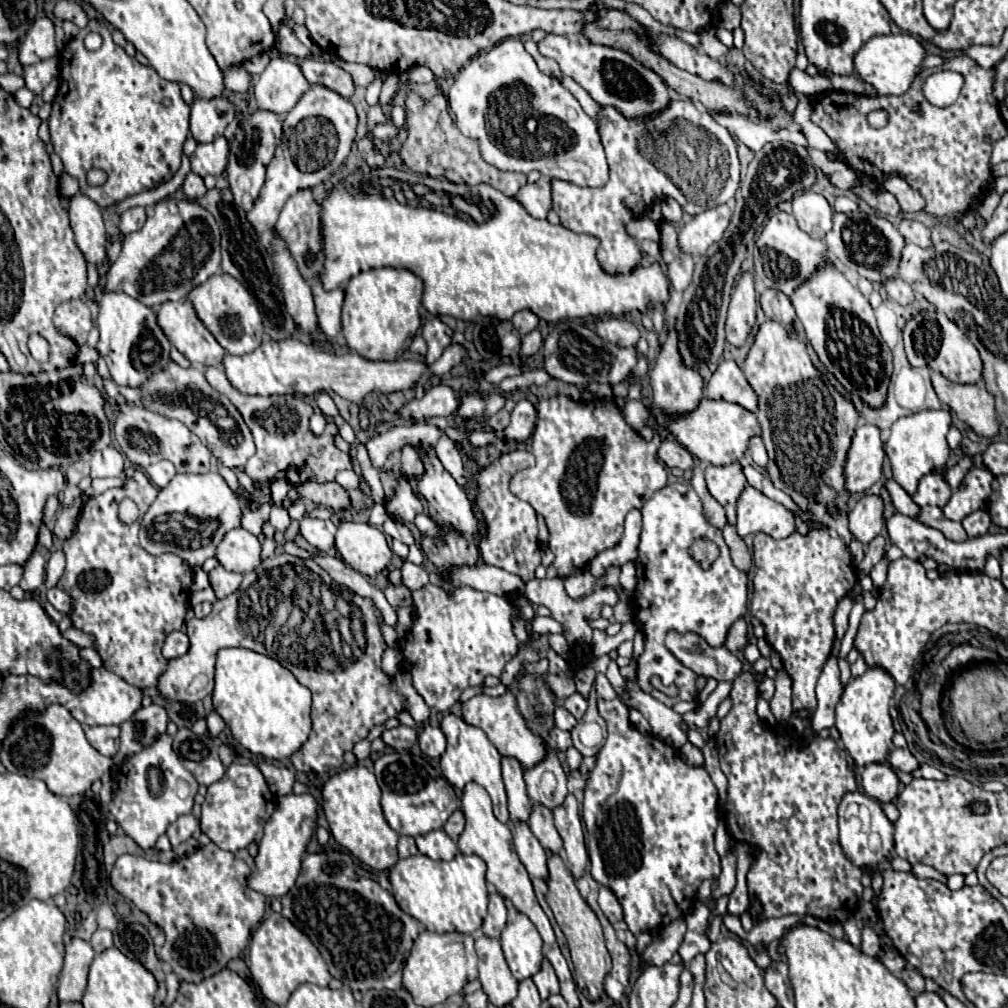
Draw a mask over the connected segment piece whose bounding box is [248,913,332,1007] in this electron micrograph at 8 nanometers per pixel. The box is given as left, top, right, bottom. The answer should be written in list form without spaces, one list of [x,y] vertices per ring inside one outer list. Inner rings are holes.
[[[270,913],[266,919],[262,919],[260,927],[252,933],[248,967],[262,995],[280,1007],[288,1003],[288,997],[298,985],[316,983],[320,987],[326,987],[328,981],[332,979],[324,959],[320,957],[320,951],[312,945],[312,941],[300,929],[296,929],[280,913]]]

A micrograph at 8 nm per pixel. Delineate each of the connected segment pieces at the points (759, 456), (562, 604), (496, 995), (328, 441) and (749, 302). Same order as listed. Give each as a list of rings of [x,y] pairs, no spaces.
[[[756,435],[756,437],[752,437],[752,441],[750,441],[750,453],[752,453],[752,459],[754,459],[754,463],[758,463],[760,467],[766,467],[768,455],[766,455],[764,443],[762,443],[762,439],[760,439],[758,435]]]
[[[558,577],[556,579],[534,579],[534,581],[526,583],[524,595],[532,605],[546,605],[550,609],[552,617],[556,621],[560,621],[560,625],[564,627],[564,637],[572,649],[580,647],[580,645],[590,645],[590,641],[592,641],[590,621],[596,621],[600,617],[602,605],[616,605],[618,603],[618,595],[612,589],[598,589],[596,593],[592,593],[584,599],[578,599],[578,601],[570,599],[566,595],[566,591],[562,589],[562,579],[558,579]]]
[[[476,937],[476,953],[478,953],[478,969],[480,983],[488,999],[496,1007],[504,1007],[516,997],[516,979],[512,977],[504,953],[500,949],[500,939],[494,937]]]
[[[214,365],[206,367],[204,371],[206,381],[222,395],[226,395],[232,405],[242,413],[248,429],[254,435],[256,441],[256,455],[248,459],[244,465],[244,471],[254,481],[270,483],[274,479],[286,479],[292,485],[300,485],[306,481],[334,481],[338,471],[352,469],[352,457],[348,453],[342,453],[334,445],[334,437],[338,435],[338,427],[334,421],[326,423],[326,429],[322,435],[314,435],[310,431],[310,417],[314,409],[296,395],[272,395],[272,397],[250,397],[238,393],[226,379],[224,367]]]
[[[742,271],[736,277],[736,289],[732,291],[728,319],[726,319],[726,341],[742,347],[750,329],[756,321],[756,291],[754,291],[754,273]]]

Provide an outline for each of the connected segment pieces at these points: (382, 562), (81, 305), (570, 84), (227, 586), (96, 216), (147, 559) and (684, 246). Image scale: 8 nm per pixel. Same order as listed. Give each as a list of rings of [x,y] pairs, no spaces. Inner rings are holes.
[[[340,523],[336,531],[336,549],[348,567],[366,577],[376,577],[386,571],[392,559],[384,533],[370,523]]]
[[[68,301],[56,307],[54,313],[54,325],[58,333],[64,333],[76,345],[84,345],[88,339],[88,333],[92,329],[92,315],[84,301]]]
[[[564,77],[564,79],[562,79],[562,85],[578,99],[578,103],[582,105],[582,109],[584,109],[590,117],[596,119],[596,115],[598,115],[598,111],[600,111],[600,105],[598,105],[576,81],[572,81],[572,77]]]
[[[218,565],[216,569],[212,569],[208,573],[208,581],[210,581],[216,597],[222,599],[222,597],[228,597],[230,593],[234,593],[240,587],[242,575],[240,573],[228,573],[222,565]]]
[[[76,193],[68,199],[68,213],[76,243],[84,253],[84,259],[100,265],[106,257],[106,233],[100,207],[88,195]]]
[[[136,469],[132,481],[126,487],[114,487],[104,491],[102,495],[90,497],[80,511],[80,519],[74,533],[70,535],[70,539],[64,541],[66,571],[60,579],[62,589],[72,599],[72,625],[94,637],[94,649],[98,651],[108,671],[116,673],[118,677],[140,689],[154,687],[158,677],[166,671],[168,661],[162,655],[162,643],[168,633],[178,631],[182,627],[192,585],[192,569],[184,559],[174,553],[154,557],[138,545],[138,523],[142,521],[150,503],[156,499],[156,493],[158,489],[150,483],[150,479],[140,469]],[[124,497],[130,497],[138,505],[140,515],[134,525],[126,525],[118,519],[118,505]]]
[[[718,205],[716,209],[708,209],[692,217],[682,225],[678,233],[678,247],[692,257],[704,255],[712,243],[722,239],[730,217],[732,211],[728,205]]]

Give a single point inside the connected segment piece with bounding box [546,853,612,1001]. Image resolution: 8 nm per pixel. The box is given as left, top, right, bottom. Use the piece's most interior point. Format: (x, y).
(583, 931)

